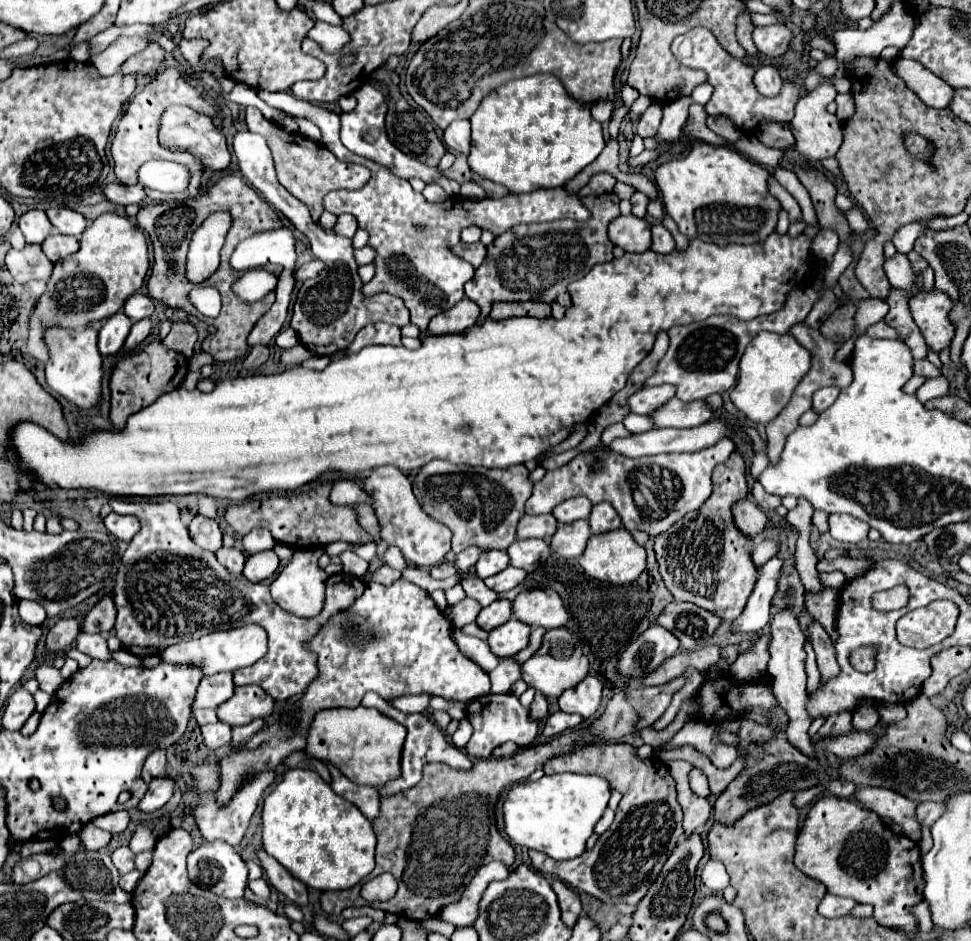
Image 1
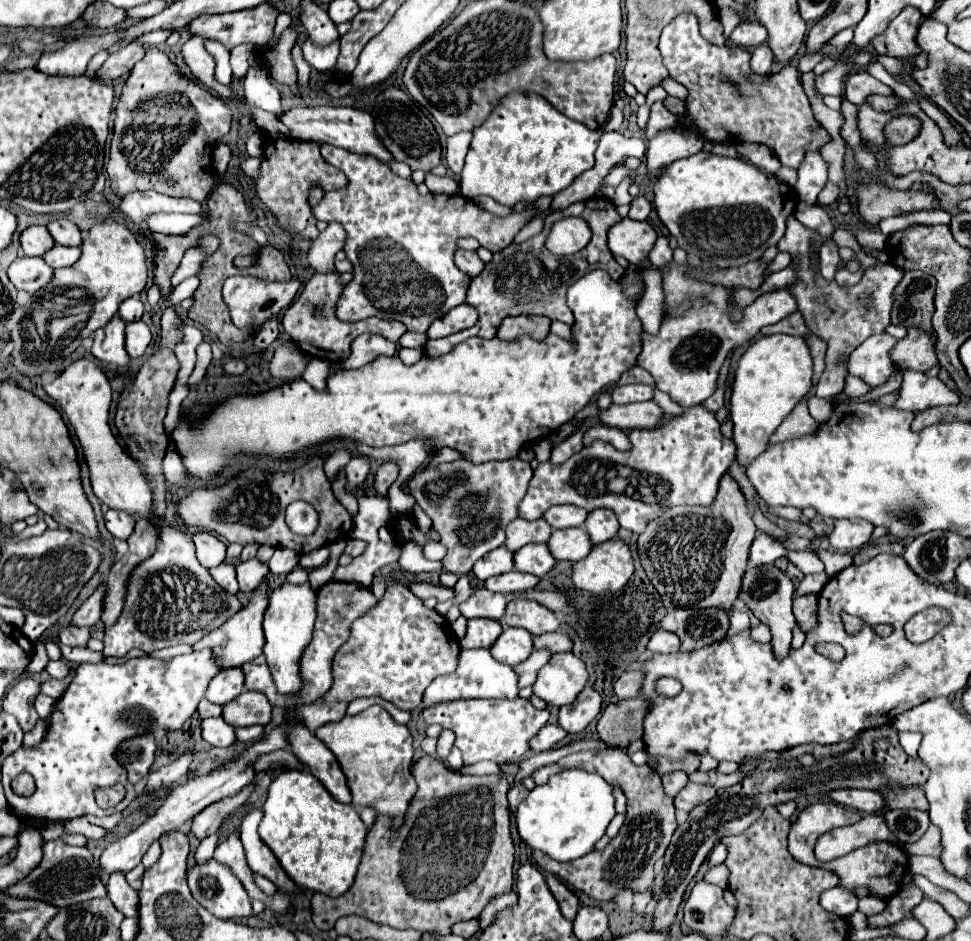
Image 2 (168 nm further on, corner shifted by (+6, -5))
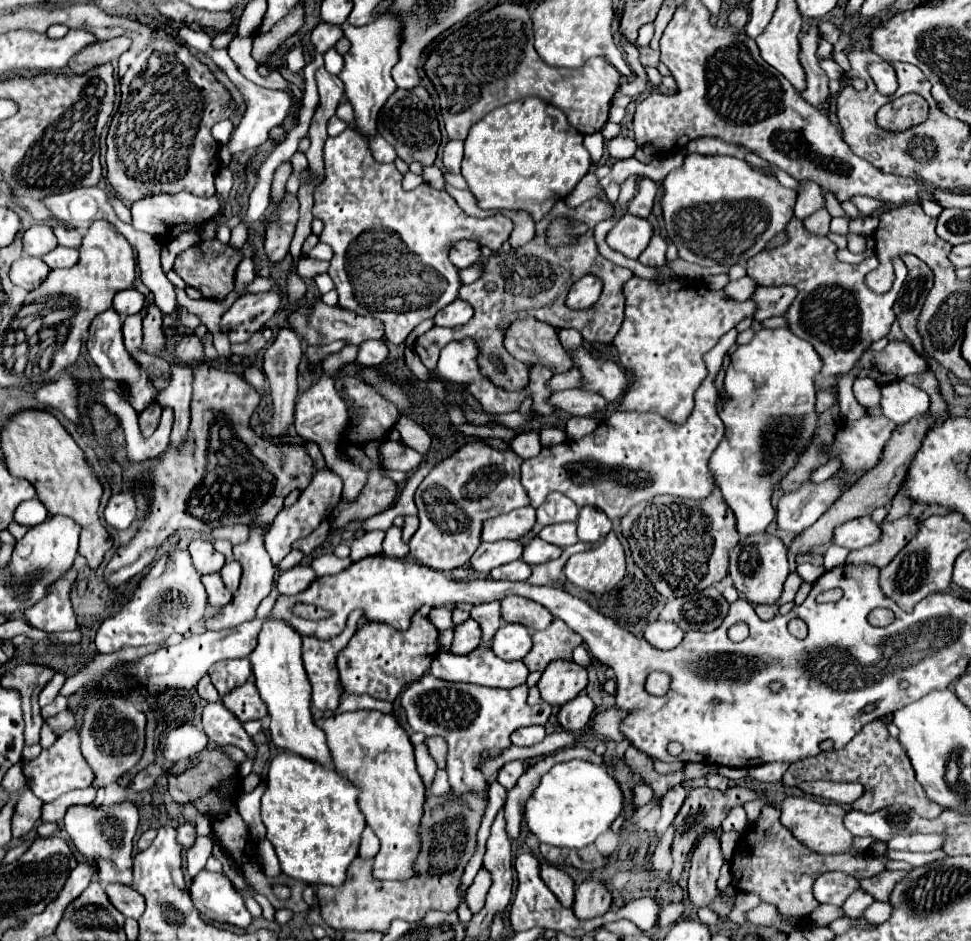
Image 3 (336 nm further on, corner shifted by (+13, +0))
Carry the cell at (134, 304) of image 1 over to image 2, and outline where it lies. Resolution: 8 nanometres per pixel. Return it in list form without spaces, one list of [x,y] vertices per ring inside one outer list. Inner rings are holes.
[[[131,296],[129,300],[125,300],[125,304],[121,304],[121,308],[119,308],[119,316],[125,322],[141,320],[141,316],[143,316],[143,302],[141,302],[141,298],[139,296]]]

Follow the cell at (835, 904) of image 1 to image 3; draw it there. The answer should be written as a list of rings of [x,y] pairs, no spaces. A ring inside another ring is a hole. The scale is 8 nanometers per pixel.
[[[840,871],[826,873],[814,883],[814,897],[818,903],[828,903],[840,907],[852,893],[860,889],[858,879],[850,875],[842,875]]]

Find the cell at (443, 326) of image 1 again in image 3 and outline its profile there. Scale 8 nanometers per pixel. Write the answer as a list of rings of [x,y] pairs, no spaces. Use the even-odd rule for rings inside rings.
[[[456,299],[454,303],[450,303],[442,311],[438,311],[438,315],[432,321],[434,321],[434,325],[440,325],[440,327],[458,327],[458,325],[468,323],[472,315],[474,315],[474,309],[470,307],[470,303]]]

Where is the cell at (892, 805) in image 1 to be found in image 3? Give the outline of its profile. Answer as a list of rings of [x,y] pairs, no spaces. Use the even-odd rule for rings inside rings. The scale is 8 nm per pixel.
[[[812,781],[798,785],[804,793],[830,799],[836,805],[852,805],[856,799],[864,795],[864,787],[860,783],[846,783],[846,781]]]

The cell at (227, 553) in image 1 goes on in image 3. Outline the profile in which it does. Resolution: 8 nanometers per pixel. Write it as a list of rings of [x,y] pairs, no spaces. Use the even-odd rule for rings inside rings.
[[[210,573],[210,575],[202,575],[202,583],[208,591],[208,601],[214,607],[224,607],[226,603],[230,603],[232,593],[226,589],[220,573]]]

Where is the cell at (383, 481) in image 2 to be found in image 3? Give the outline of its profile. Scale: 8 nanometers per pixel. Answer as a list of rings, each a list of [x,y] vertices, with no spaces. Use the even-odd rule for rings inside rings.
[[[384,441],[382,447],[378,449],[378,455],[382,459],[380,463],[382,463],[384,471],[410,473],[422,461],[422,455],[418,451],[414,451],[412,447],[406,447],[402,441]]]

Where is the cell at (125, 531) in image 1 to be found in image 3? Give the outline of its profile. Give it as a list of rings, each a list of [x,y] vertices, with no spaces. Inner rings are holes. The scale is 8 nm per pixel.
[[[122,491],[118,495],[112,495],[108,499],[106,509],[104,509],[104,519],[106,519],[108,525],[112,525],[118,531],[128,529],[132,525],[132,521],[136,519],[134,497],[128,491]]]

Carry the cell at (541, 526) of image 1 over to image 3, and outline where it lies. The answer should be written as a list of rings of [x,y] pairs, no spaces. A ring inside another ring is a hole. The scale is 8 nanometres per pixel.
[[[534,507],[514,509],[506,515],[488,519],[486,527],[482,527],[482,541],[500,541],[500,539],[520,541],[526,533],[532,531],[534,523],[536,523]]]

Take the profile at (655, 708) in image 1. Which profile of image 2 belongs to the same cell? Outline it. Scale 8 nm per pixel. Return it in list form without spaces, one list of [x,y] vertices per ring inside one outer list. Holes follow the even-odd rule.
[[[641,696],[611,702],[597,722],[597,736],[607,746],[625,748],[643,736],[643,716],[645,700]]]

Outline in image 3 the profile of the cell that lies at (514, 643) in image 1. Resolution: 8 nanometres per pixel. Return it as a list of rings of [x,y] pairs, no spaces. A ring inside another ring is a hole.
[[[506,623],[496,631],[492,639],[492,651],[504,661],[522,659],[522,655],[526,655],[530,647],[532,647],[532,637],[528,629],[522,625]]]

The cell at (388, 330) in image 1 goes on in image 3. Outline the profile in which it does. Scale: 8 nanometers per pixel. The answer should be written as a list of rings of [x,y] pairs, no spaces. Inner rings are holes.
[[[368,339],[366,343],[358,345],[358,357],[356,361],[360,365],[380,365],[388,357],[386,341],[382,339]]]

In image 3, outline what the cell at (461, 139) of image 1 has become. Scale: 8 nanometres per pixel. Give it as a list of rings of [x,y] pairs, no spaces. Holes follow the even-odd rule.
[[[450,139],[444,147],[442,163],[448,173],[460,173],[460,161],[464,157],[464,141],[460,139]]]

